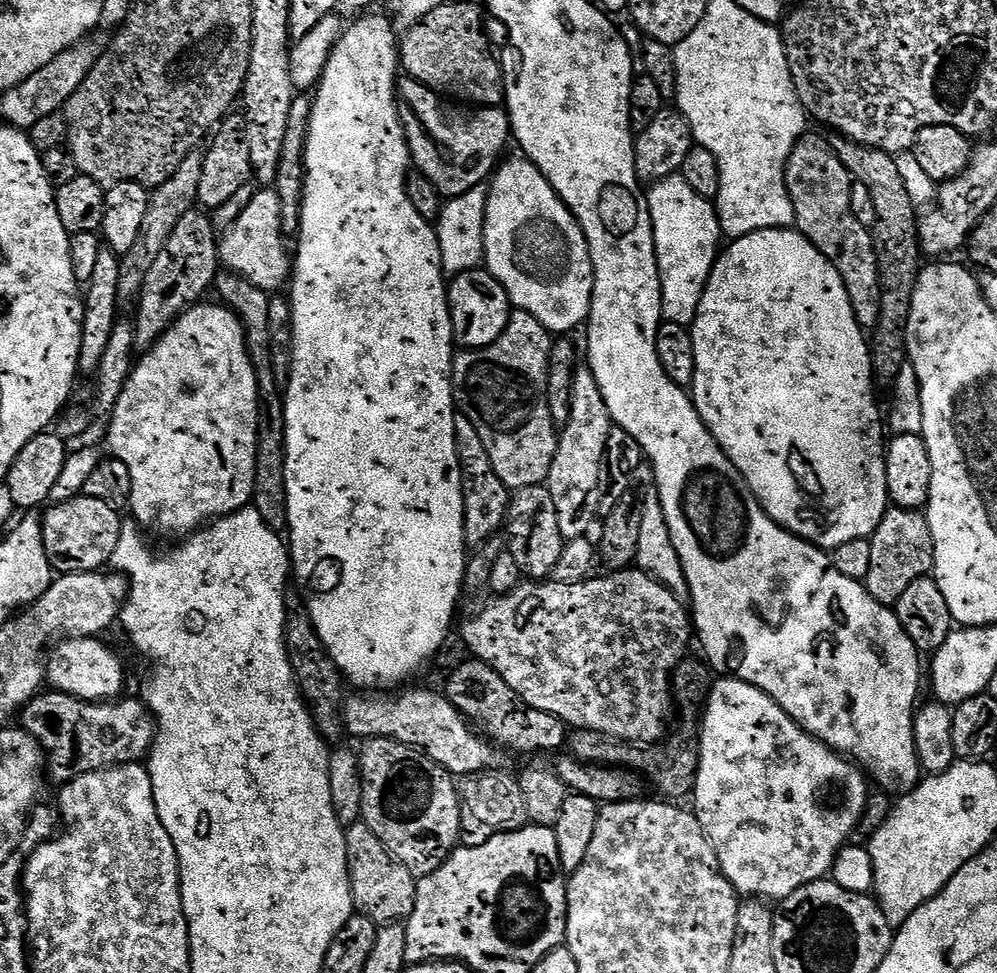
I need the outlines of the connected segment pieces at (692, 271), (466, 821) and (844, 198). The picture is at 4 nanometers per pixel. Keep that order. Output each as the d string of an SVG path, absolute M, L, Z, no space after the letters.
M682 172L655 181L644 203L651 218L659 268L662 317L667 323L687 325L695 320L709 275L720 253L723 232L715 203L694 190Z
M465 771L464 777L456 780L456 793L460 795L460 839L465 848L482 846L499 832L516 832L525 827L528 811L519 779L500 771Z
M801 135L793 146L792 153L788 156L787 164L784 165L784 183L788 186L787 199L791 200L794 206L795 227L835 266L838 274L842 274L846 290L853 296L879 295L881 293L879 266L876 264L874 242L871 241L869 229L862 226L862 222L858 222L858 218L854 218L854 210L850 206L854 177L848 173L846 166L842 166L831 143L820 136Z

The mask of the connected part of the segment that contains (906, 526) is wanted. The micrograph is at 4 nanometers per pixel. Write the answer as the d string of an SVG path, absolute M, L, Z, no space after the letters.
M889 507L882 522L878 522L868 546L866 587L877 605L895 605L906 594L906 586L910 586L910 582L923 580L932 571L932 535L923 511L911 507Z

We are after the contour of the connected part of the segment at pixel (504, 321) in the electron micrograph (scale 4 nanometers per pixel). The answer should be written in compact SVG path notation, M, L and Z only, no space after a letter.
M486 270L463 272L461 276L451 277L446 288L448 298L447 323L452 324L450 336L464 350L485 348L494 343L506 330L510 315L510 305L506 290Z

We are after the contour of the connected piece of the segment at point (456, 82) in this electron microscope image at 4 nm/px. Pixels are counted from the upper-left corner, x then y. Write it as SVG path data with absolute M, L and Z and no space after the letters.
M457 2L454 5L440 6L421 20L409 23L408 33L405 36L403 33L398 40L398 64L403 75L456 102L479 102L486 108L501 107L506 100L506 79L504 80L504 72L492 53L492 44L484 33L485 13L482 8L481 12L476 4Z

